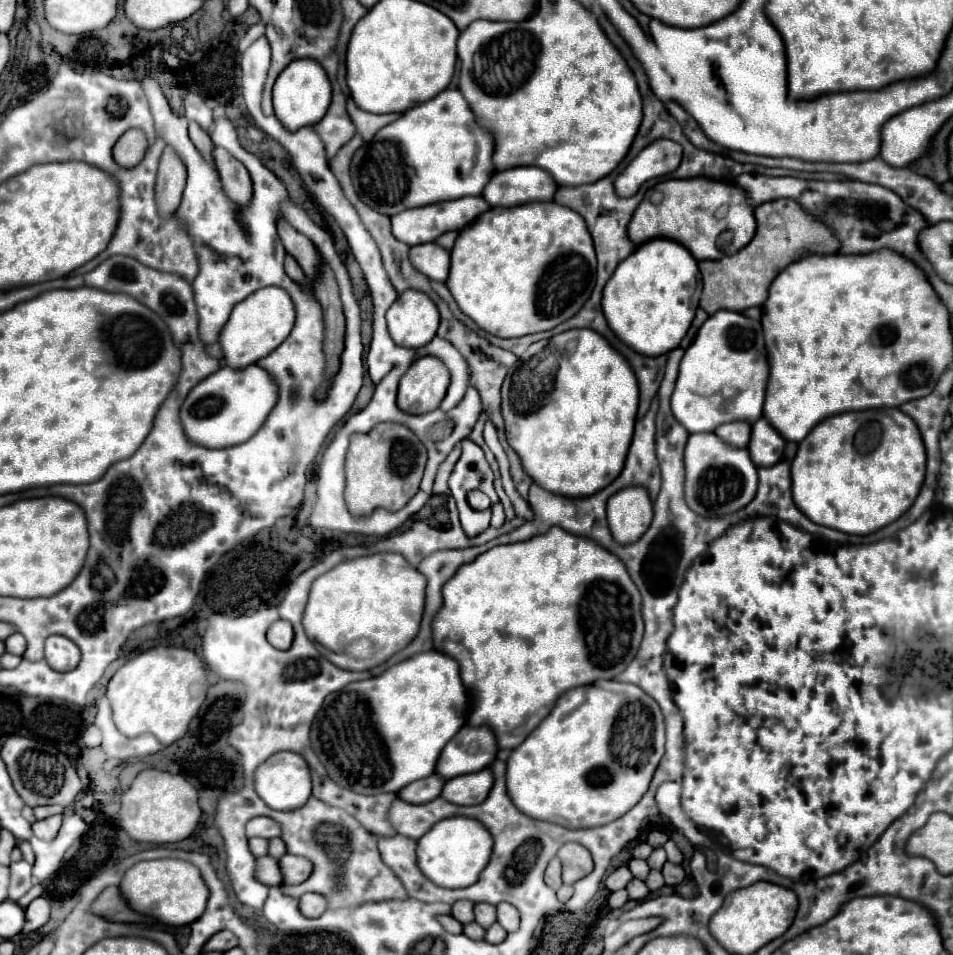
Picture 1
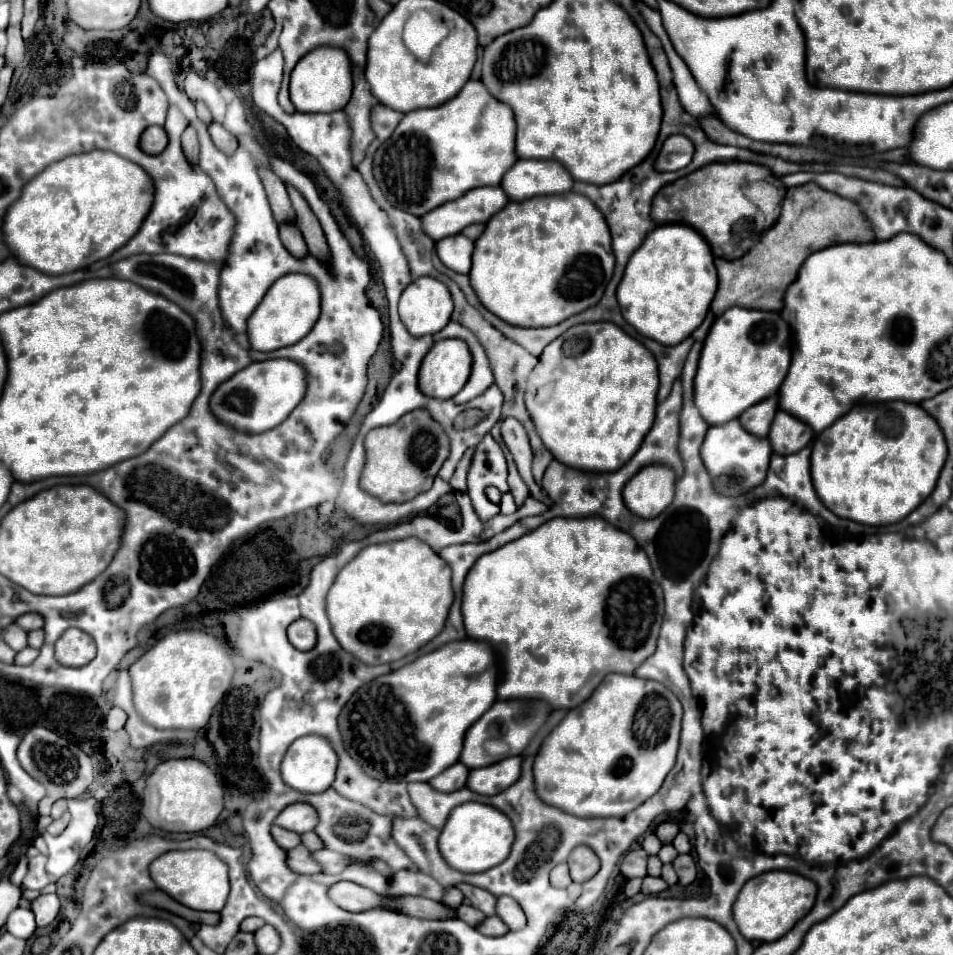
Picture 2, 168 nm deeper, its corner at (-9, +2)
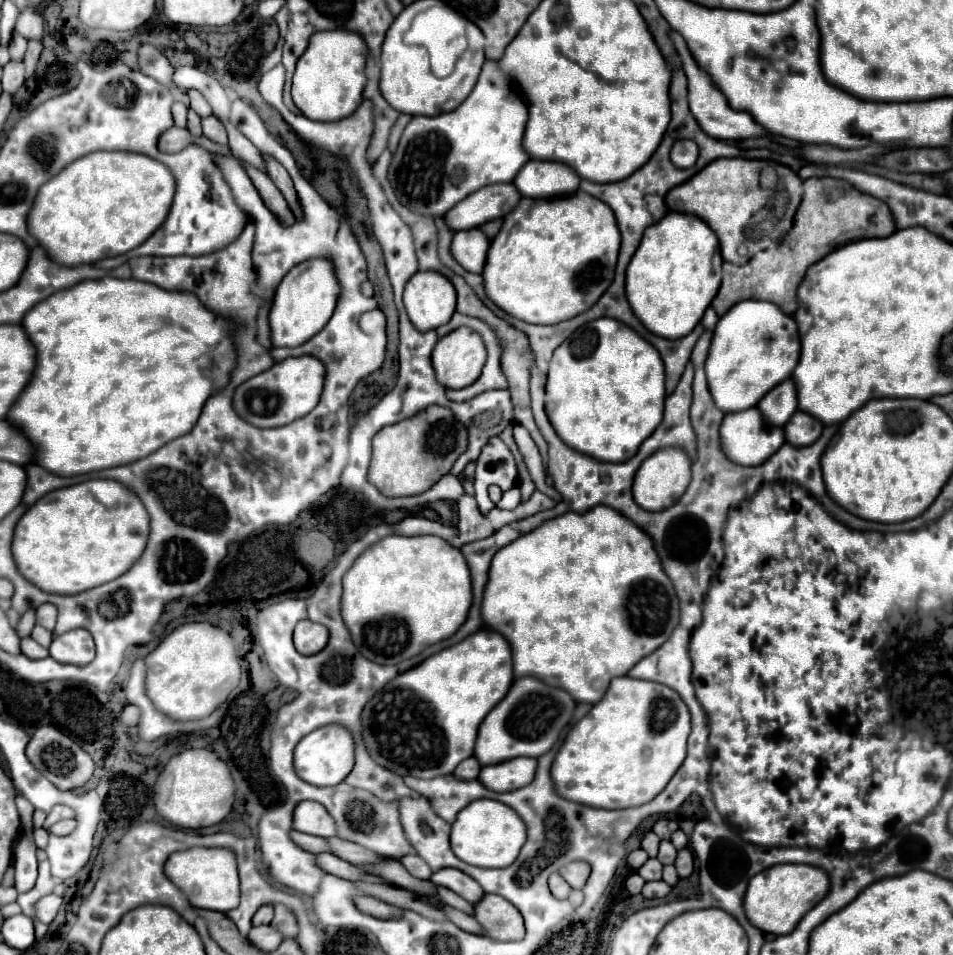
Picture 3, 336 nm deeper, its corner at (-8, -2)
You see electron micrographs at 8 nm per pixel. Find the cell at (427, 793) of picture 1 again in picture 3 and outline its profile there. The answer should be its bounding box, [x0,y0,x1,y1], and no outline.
[455,756,481,780]

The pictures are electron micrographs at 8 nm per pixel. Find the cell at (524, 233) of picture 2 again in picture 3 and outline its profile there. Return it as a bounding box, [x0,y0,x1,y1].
[483,192,621,324]

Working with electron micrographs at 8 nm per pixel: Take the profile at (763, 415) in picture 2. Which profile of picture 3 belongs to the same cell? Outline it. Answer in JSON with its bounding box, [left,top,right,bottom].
[757,378,799,426]

